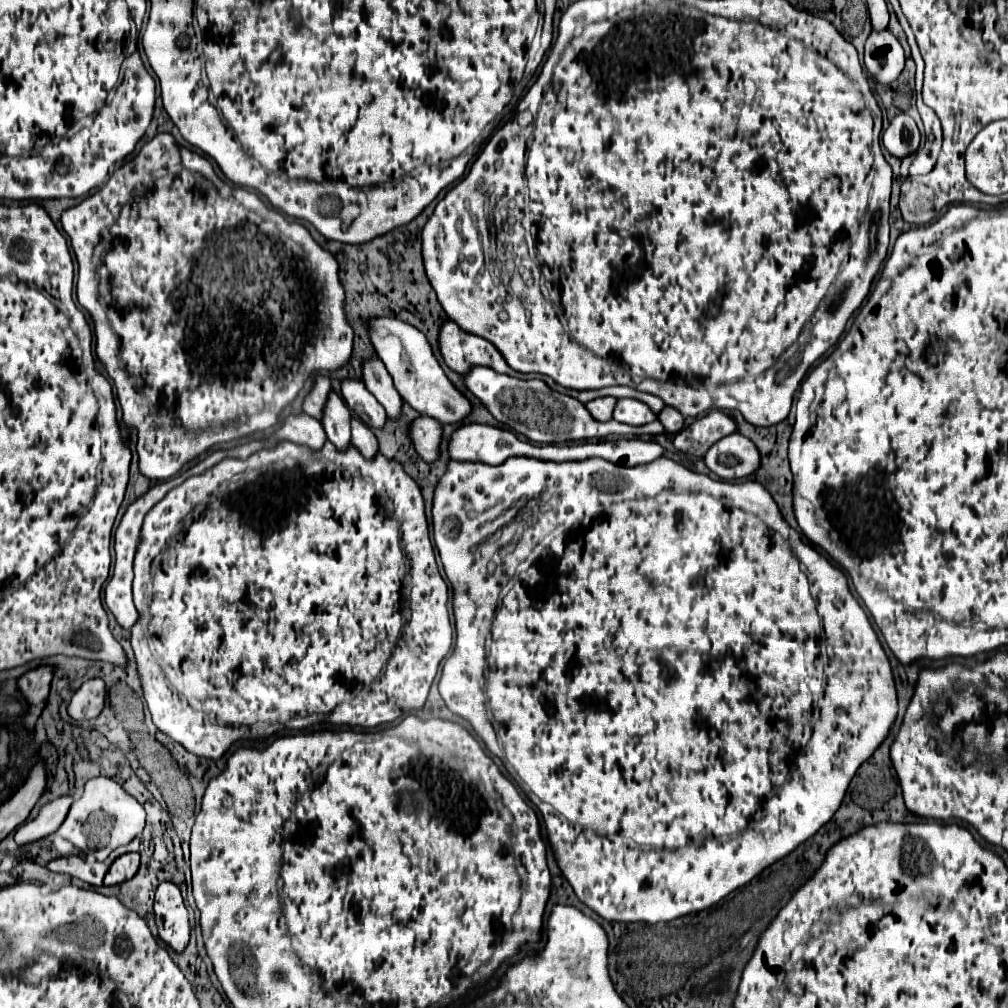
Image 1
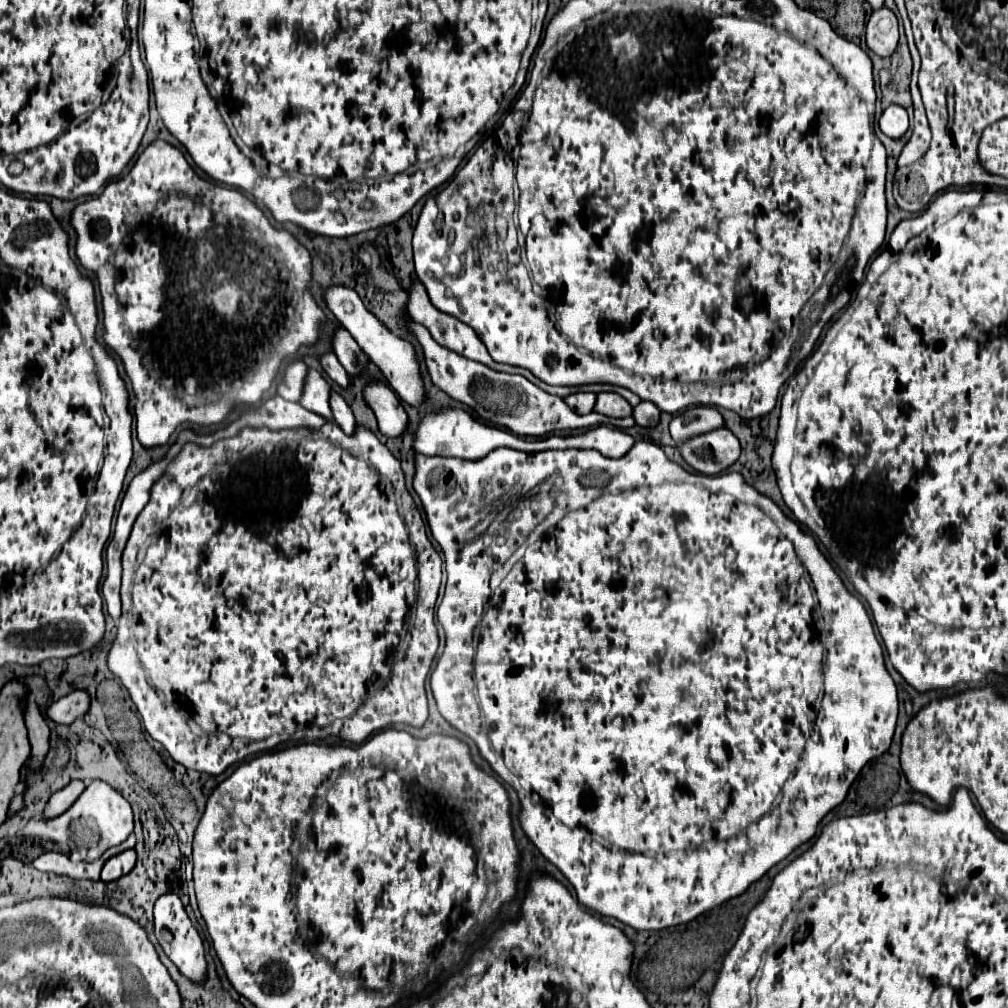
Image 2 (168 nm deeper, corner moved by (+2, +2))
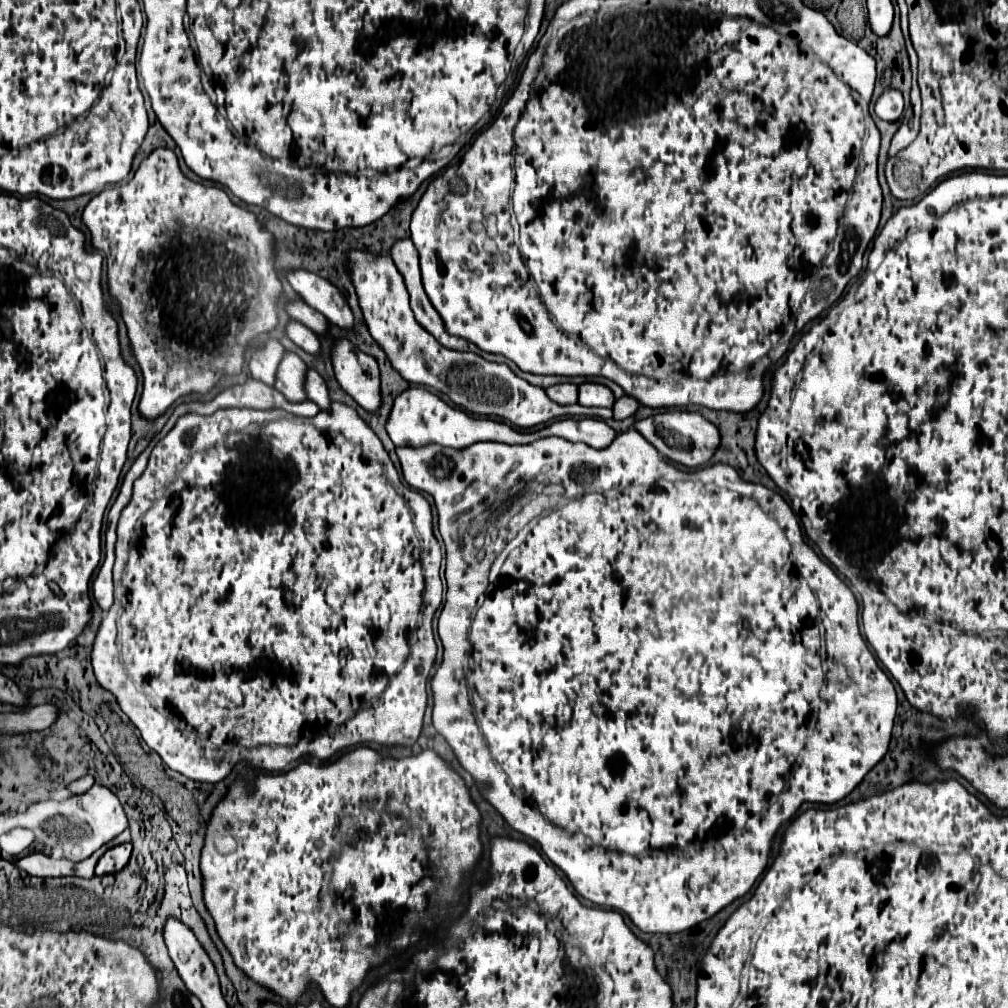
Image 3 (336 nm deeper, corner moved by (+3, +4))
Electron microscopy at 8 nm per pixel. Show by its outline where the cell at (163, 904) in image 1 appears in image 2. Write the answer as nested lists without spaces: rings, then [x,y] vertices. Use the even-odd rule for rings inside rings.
[[[176,894],[160,896],[160,900],[154,906],[154,922],[156,922],[156,938],[158,938],[160,946],[164,948],[166,956],[178,966],[178,970],[188,980],[192,980],[194,984],[204,984],[206,972],[208,972],[208,964],[204,958],[204,944]]]

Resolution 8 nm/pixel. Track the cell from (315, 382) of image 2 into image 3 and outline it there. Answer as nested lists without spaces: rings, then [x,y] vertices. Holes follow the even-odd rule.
[[[287,352],[283,362],[279,364],[275,388],[289,400],[289,402],[303,402],[305,400],[305,374],[309,366],[293,352]]]

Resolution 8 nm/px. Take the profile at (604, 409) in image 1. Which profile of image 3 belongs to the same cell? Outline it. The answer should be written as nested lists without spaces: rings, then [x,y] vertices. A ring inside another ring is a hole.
[[[557,384],[545,390],[547,396],[557,404],[577,404],[577,386],[575,384]]]

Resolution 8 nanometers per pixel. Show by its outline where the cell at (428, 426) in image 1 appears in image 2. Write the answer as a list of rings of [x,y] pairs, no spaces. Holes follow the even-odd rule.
[[[370,380],[362,388],[362,396],[364,396],[364,402],[374,410],[378,420],[378,430],[384,436],[394,438],[404,432],[408,418],[392,388],[388,388],[384,382]]]

